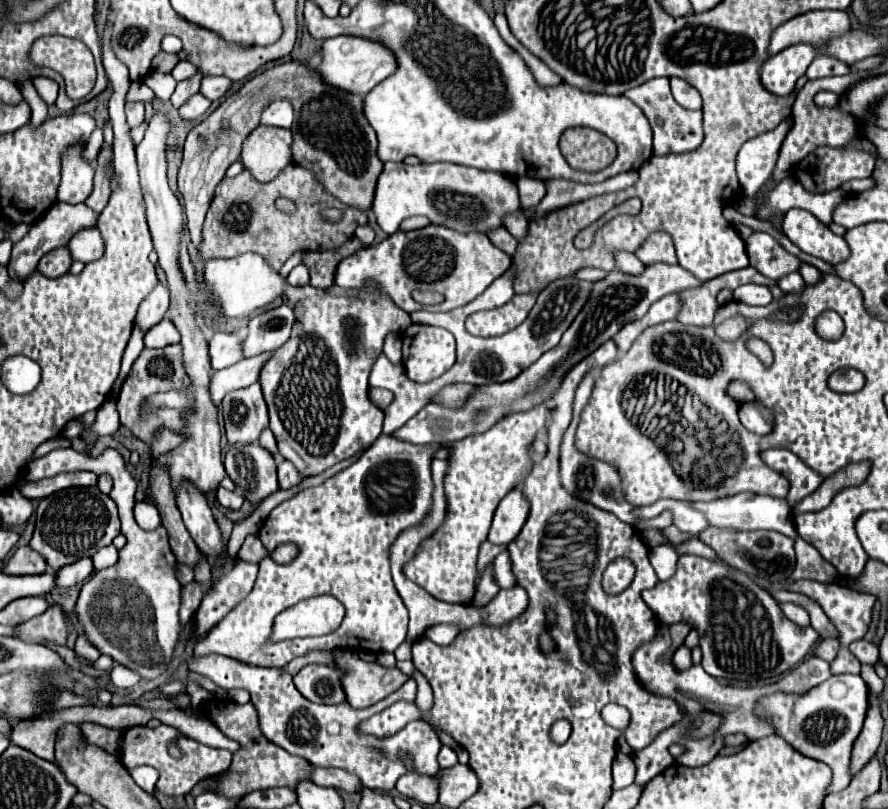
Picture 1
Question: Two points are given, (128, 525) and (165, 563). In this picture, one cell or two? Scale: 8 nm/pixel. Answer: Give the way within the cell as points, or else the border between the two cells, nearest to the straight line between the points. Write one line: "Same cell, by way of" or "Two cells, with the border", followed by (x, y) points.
Same cell, by way of (144, 544)

